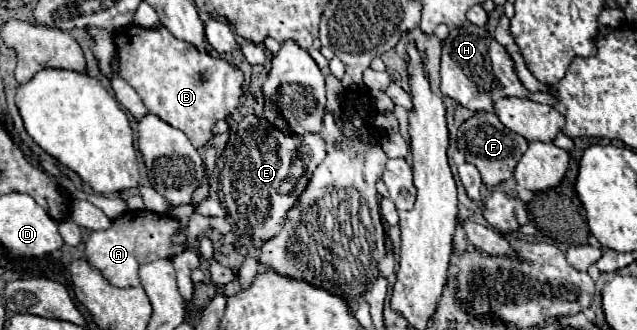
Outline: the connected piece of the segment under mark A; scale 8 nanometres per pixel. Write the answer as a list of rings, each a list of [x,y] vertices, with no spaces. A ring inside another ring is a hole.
[[[127,213],[125,217],[115,219],[113,227],[107,231],[93,231],[89,235],[89,239],[85,241],[85,259],[91,263],[91,267],[95,267],[97,271],[103,273],[103,277],[115,285],[115,287],[137,287],[139,285],[139,277],[137,277],[137,269],[143,261],[155,261],[155,259],[169,259],[173,255],[183,253],[185,249],[193,247],[199,239],[199,235],[205,235],[205,231],[209,229],[219,229],[221,233],[229,233],[231,225],[225,219],[217,219],[217,217],[201,217],[201,215],[193,215],[189,217],[187,227],[181,227],[181,223],[171,217],[171,215],[155,215],[155,213]],[[173,233],[185,233],[185,243],[183,245],[175,245],[173,243]]]

